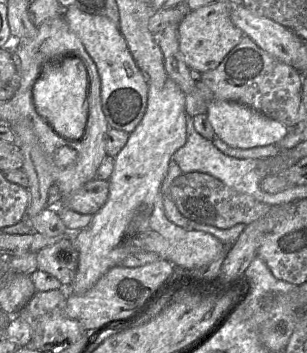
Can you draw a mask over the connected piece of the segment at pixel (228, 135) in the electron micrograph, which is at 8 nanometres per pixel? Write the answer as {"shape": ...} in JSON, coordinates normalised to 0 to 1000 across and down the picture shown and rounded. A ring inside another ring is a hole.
{"shape":[[[697,280],[681,289],[671,326],[697,365],[700,385],[765,419],[811,422],[906,408],[941,371],[941,363],[915,346],[769,289]]]}

